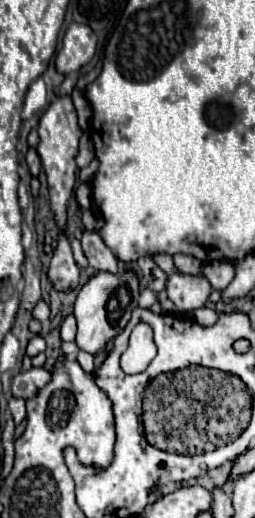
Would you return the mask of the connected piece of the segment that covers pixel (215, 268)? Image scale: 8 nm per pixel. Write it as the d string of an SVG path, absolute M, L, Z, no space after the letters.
M213 262L203 266L203 274L211 282L213 290L225 290L229 282L235 278L235 266L227 262Z

